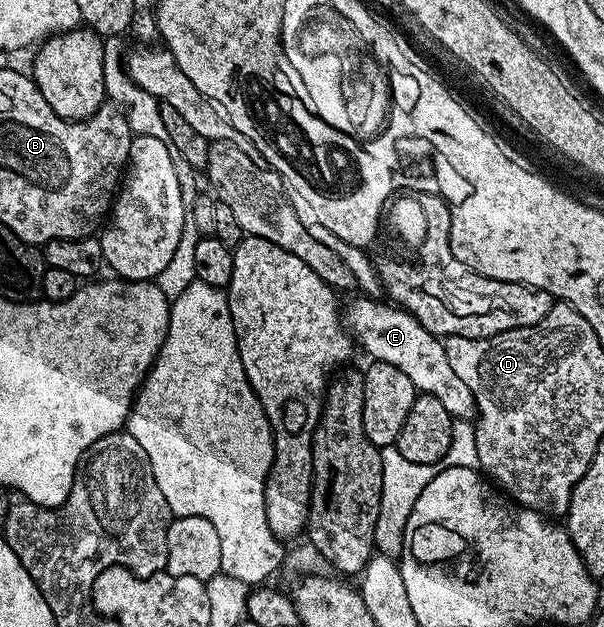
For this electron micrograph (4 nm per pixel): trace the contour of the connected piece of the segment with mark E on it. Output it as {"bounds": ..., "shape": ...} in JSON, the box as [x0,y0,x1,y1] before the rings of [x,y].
{"bounds":[347,295,477,422],"shape":[[[357,295],[357,298],[350,303],[349,309],[347,305],[347,328],[354,342],[359,346],[360,352],[362,349],[363,352],[370,353],[373,361],[391,363],[391,367],[399,367],[399,371],[403,371],[403,375],[407,375],[407,379],[411,379],[411,383],[417,388],[418,393],[435,395],[435,399],[439,399],[439,403],[443,403],[443,407],[447,407],[447,411],[454,419],[472,422],[477,415],[477,404],[471,395],[471,387],[467,387],[467,383],[463,383],[463,379],[459,379],[459,375],[455,375],[451,362],[447,359],[444,340],[424,329],[404,309],[394,307],[389,303],[379,305],[375,301],[377,300],[370,296]]]}

